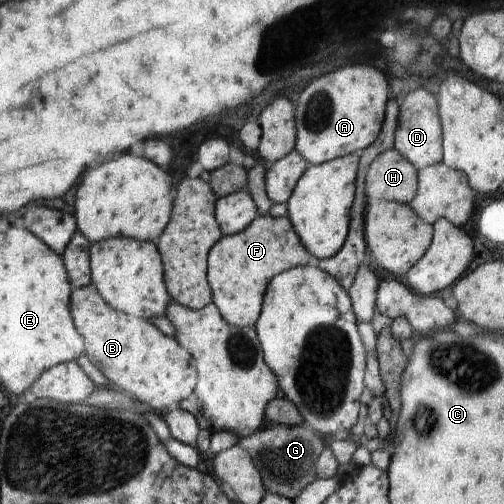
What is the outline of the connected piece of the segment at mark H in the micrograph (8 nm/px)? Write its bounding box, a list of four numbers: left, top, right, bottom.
[365,149,418,203]

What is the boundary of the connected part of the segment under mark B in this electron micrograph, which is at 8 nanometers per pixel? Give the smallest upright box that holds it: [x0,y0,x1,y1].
[73,283,198,411]

